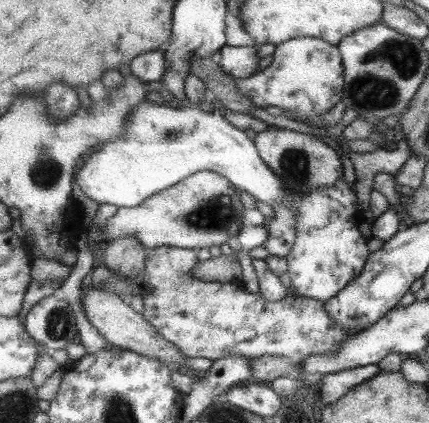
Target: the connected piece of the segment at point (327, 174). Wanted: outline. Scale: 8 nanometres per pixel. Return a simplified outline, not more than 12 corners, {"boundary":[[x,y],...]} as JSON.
{"boundary":[[269,125],[253,141],[291,201],[342,178],[316,136]]}

